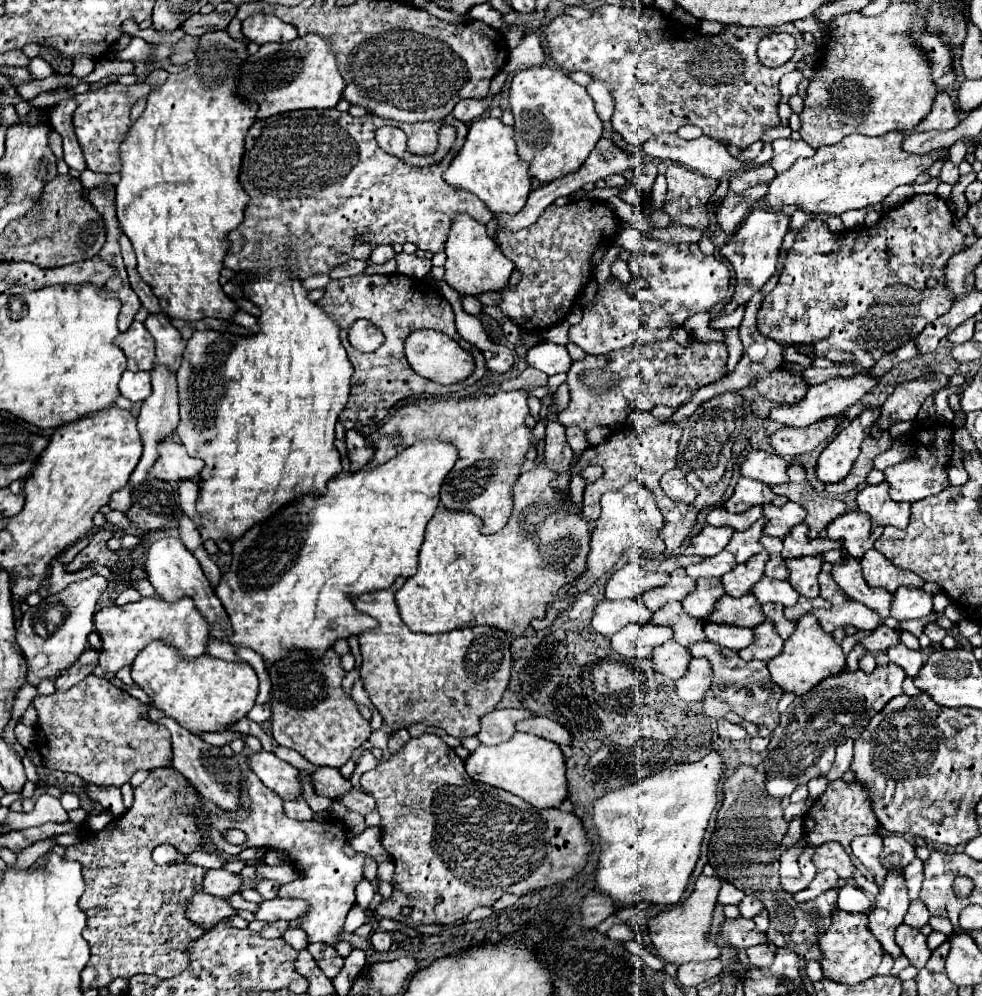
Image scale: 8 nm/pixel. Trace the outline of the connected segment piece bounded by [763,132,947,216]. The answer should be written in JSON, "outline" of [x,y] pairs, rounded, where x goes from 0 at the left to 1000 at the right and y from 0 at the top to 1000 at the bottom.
{"outline":[[[905,133],[893,139],[867,135],[854,145],[838,147],[826,159],[814,159],[801,173],[791,175],[783,185],[777,203],[785,211],[793,211],[799,205],[812,207],[822,215],[856,217],[863,211],[875,211],[897,203],[913,187],[928,185],[956,159],[964,159],[964,151],[950,153],[948,157],[928,157],[920,153],[918,139],[922,133]]]}

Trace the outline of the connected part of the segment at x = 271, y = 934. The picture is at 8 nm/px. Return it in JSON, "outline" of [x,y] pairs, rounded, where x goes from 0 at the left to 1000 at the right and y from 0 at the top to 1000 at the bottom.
{"outline":[[[278,926],[278,928],[274,928],[272,932],[268,932],[268,936],[266,936],[266,940],[268,942],[288,942],[288,938],[292,936],[292,932],[294,932],[296,928],[294,926]]]}

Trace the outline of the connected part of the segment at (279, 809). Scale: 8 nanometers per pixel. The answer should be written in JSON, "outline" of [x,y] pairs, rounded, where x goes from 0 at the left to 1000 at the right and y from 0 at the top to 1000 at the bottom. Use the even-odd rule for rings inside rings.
{"outline":[[[256,775],[252,779],[252,793],[254,793],[254,803],[258,809],[254,809],[254,817],[247,817],[247,819],[241,819],[241,817],[229,817],[229,819],[235,819],[235,821],[211,821],[209,823],[209,831],[207,835],[213,839],[213,843],[217,845],[217,849],[221,851],[223,857],[229,857],[229,859],[241,859],[247,851],[272,851],[272,853],[290,853],[296,861],[298,861],[298,867],[302,869],[304,873],[304,882],[298,884],[296,888],[288,888],[284,892],[284,900],[286,902],[307,902],[307,904],[313,904],[317,908],[317,916],[313,916],[313,920],[309,924],[304,924],[304,930],[313,936],[315,940],[315,946],[331,946],[331,948],[337,948],[341,950],[345,946],[345,940],[349,936],[349,928],[351,928],[351,920],[353,916],[362,910],[362,888],[370,882],[370,865],[374,861],[374,857],[364,857],[362,861],[355,861],[351,855],[349,855],[349,849],[351,849],[351,827],[341,823],[339,819],[331,825],[319,825],[319,823],[311,823],[311,825],[304,825],[304,823],[298,823],[298,821],[292,821],[292,817],[288,815],[288,805],[284,801],[282,795],[276,795],[272,789],[268,789],[268,785]],[[235,831],[241,831],[245,835],[249,835],[252,843],[249,847],[245,849],[237,849],[229,843],[229,835],[235,833]]]}

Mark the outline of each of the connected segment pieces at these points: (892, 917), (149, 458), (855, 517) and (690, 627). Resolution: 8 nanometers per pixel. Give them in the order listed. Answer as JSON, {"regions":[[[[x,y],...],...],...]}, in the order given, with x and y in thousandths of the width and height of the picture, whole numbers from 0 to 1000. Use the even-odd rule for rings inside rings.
{"regions":[[[[905,873],[901,888],[891,900],[891,910],[885,916],[885,934],[897,946],[899,954],[915,962],[915,950],[911,946],[911,934],[920,926],[920,920],[926,912],[926,900],[918,873]]],[[[160,367],[154,371],[154,386],[156,386],[156,394],[154,398],[146,404],[144,408],[144,416],[142,416],[142,422],[140,422],[140,430],[142,430],[142,436],[144,436],[144,442],[146,442],[146,458],[140,466],[140,470],[135,472],[133,480],[131,480],[131,486],[117,494],[113,498],[113,504],[111,508],[115,512],[121,512],[121,514],[129,514],[129,510],[133,508],[133,490],[137,490],[137,486],[144,486],[148,480],[150,480],[150,474],[152,470],[158,466],[160,462],[160,446],[170,440],[182,426],[182,402],[180,402],[180,384],[178,384],[178,376],[170,369],[170,367]]],[[[863,514],[854,520],[850,520],[844,528],[842,528],[842,540],[846,542],[856,542],[858,550],[869,558],[869,560],[879,560],[879,556],[889,550],[891,544],[891,536],[889,534],[899,534],[897,528],[889,528],[887,520],[879,514]]],[[[683,604],[683,606],[677,606],[675,612],[667,614],[663,618],[663,624],[665,627],[671,627],[671,629],[681,629],[685,631],[687,635],[687,643],[696,649],[704,649],[708,645],[714,645],[718,643],[718,635],[716,635],[716,629],[718,629],[718,622],[716,620],[706,620],[702,618],[693,604]]]]}

